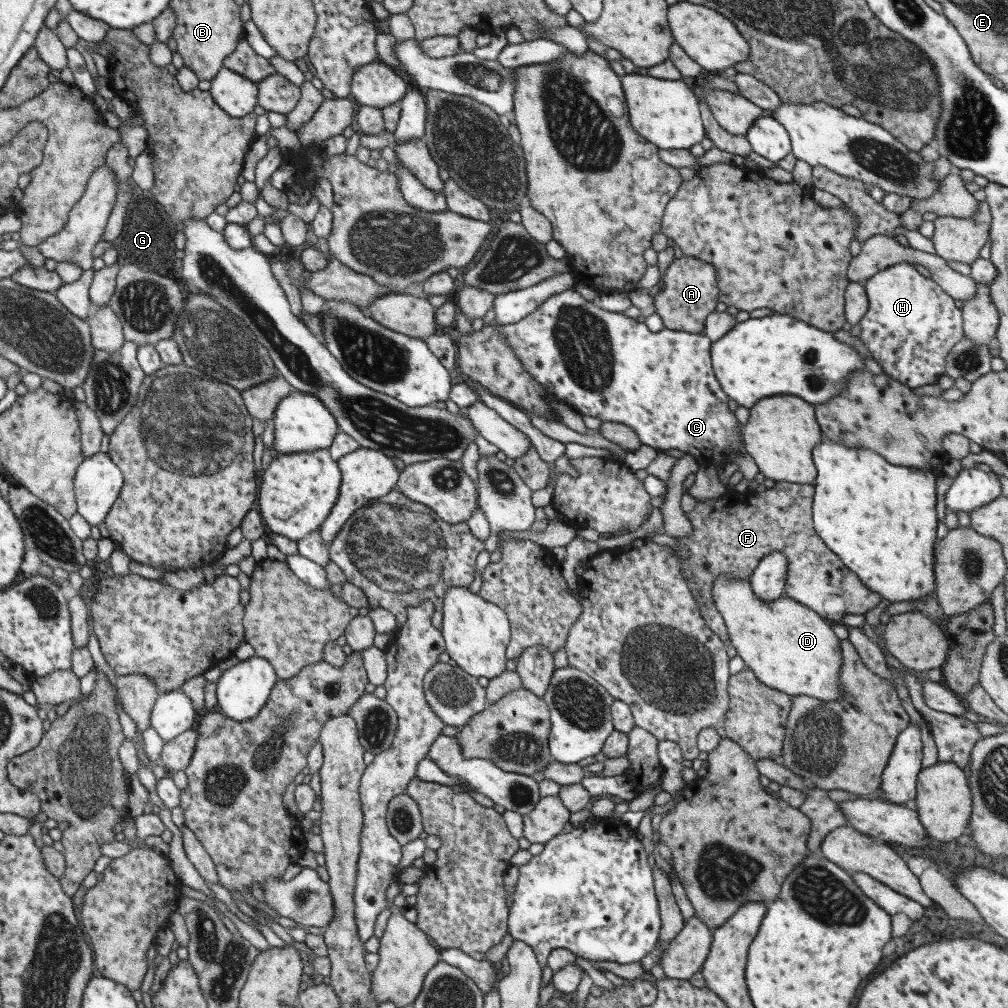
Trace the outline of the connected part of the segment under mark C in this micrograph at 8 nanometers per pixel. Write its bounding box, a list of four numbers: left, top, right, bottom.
[499,288,743,466]

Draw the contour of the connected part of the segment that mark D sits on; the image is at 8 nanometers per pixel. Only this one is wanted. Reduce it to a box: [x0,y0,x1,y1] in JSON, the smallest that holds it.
[712,575,844,702]

